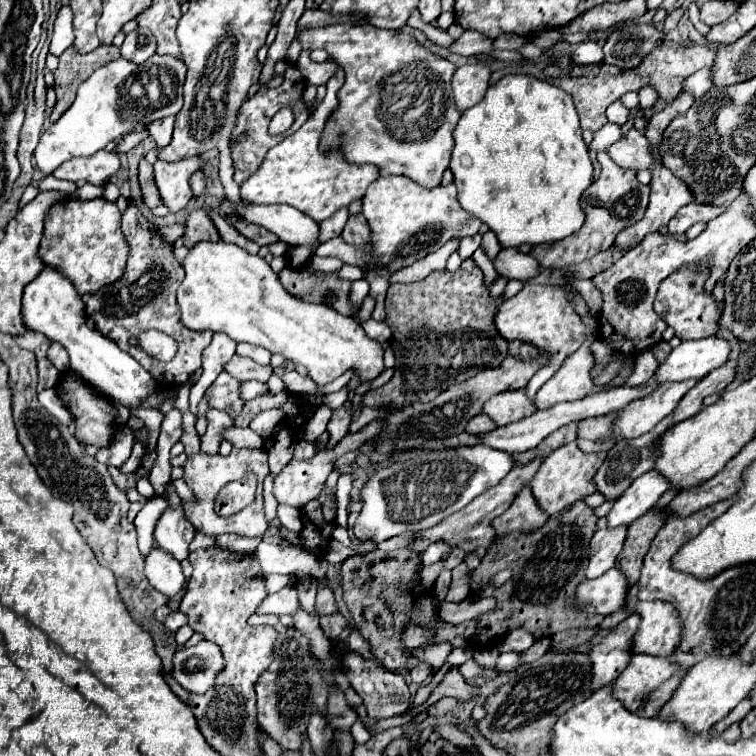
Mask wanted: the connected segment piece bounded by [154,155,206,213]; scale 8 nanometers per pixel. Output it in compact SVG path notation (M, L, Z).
M194 155L194 159L180 159L178 163L154 163L154 177L160 197L172 213L184 209L186 203L192 199L192 189L188 183L190 175L194 171L202 171L204 165L206 161L200 155Z

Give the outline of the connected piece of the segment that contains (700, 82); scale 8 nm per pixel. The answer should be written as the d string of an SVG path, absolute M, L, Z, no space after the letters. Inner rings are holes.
M710 69L698 71L698 73L692 73L688 79L684 79L680 93L690 93L694 99L700 99L710 89L710 85L712 85Z

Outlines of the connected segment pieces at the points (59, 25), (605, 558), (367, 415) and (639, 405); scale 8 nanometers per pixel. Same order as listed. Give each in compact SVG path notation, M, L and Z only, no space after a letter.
M62 7L58 11L56 23L54 23L54 31L52 31L52 41L50 41L50 53L52 55L62 55L62 51L66 51L74 41L74 33L72 33L72 9L70 7Z
M604 527L598 529L590 543L590 563L586 569L586 579L600 577L604 571L612 569L616 557L622 551L628 527Z
M364 407L362 413L350 423L350 433L360 431L364 425L368 425L370 421L374 421L374 419L378 419L378 417L384 417L384 415L386 415L386 411L376 411L376 409L372 409L372 407Z
M688 379L680 383L662 383L656 387L654 395L646 395L646 399L636 399L620 411L620 417L614 427L612 439L632 439L642 433L654 429L666 415L670 415L678 401L694 387L698 381Z

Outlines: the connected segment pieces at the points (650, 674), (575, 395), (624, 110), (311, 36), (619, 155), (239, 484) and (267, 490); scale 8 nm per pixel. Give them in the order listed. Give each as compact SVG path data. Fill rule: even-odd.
M636 653L630 659L630 667L626 667L622 675L614 681L614 697L622 701L622 705L628 707L628 711L640 717L656 717L660 709L670 701L674 691L678 689L682 677L684 677L684 671L682 667L678 667L676 661L670 661L666 657Z
M584 343L562 367L556 371L556 375L538 391L536 395L536 409L548 409L562 401L574 401L590 395L594 391L592 383L592 371L594 367L594 355L590 351L590 345Z
M614 101L608 109L606 109L606 117L610 123L618 123L618 125L624 125L630 117L630 109L622 105L622 101Z
M340 23L340 25L326 25L326 27L308 27L306 31L296 31L296 41L302 45L302 49L328 51L328 55L346 71L346 83L338 95L340 105L334 111L334 115L328 119L326 129L322 133L322 149L326 151L326 149L340 147L346 161L350 163L372 163L380 167L380 175L406 175L414 179L416 183L420 183L422 187L436 187L442 181L442 173L446 171L450 163L450 153L454 147L452 131L462 115L456 111L456 105L452 99L452 87L450 87L450 79L456 67L450 61L424 49L410 35L378 29L372 25ZM422 81L432 81L432 99L428 99L430 95L424 93L428 89L422 87ZM420 105L430 105L432 125L426 125L428 121L416 123L418 117L412 117L412 121L408 119L408 123L396 117L400 109L404 109L406 113Z
M630 129L624 139L614 143L612 147L608 147L608 155L620 167L632 169L632 171L642 171L642 169L650 171L652 165L660 161L652 153L652 147L650 147L648 139L644 137L644 133L640 133L636 129Z
M246 475L244 479L226 485L218 493L216 513L222 517L234 515L234 513L242 511L242 507L250 505L254 501L254 495L256 495L256 479L254 479L254 475Z
M268 474L263 482L264 513L269 524L276 517L277 510L277 501L272 492L274 479L271 474Z

